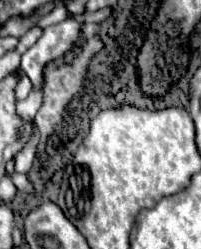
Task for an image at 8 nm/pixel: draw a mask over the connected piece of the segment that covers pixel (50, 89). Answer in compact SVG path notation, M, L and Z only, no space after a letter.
M85 24L85 26L83 26L83 34L85 34L85 38L87 38L87 44L83 46L81 54L73 60L73 64L65 64L65 66L59 66L59 68L45 68L47 72L45 72L45 86L43 86L43 104L41 104L41 108L39 108L37 116L35 116L35 124L37 124L39 132L41 132L41 144L39 144L39 150L37 150L39 156L45 154L45 152L43 152L43 150L45 150L45 142L47 142L47 138L53 134L55 124L63 118L63 110L65 110L67 102L71 100L71 96L73 96L75 92L79 92L79 90L83 88L83 76L85 76L89 58L91 58L93 54L97 54L97 52L101 50L101 46L103 46L101 40L99 40L99 36L97 36L97 24Z

